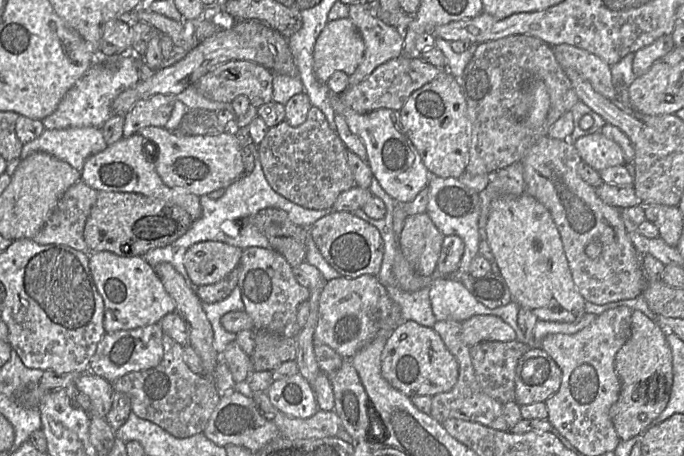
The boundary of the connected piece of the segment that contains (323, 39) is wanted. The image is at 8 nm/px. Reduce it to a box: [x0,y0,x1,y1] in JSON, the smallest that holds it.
[314,17,363,84]

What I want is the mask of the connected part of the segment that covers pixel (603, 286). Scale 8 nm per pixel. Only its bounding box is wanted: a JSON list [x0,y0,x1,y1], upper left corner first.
[521,135,645,304]

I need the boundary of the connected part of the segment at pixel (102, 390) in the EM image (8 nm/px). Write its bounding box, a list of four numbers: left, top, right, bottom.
[73,372,114,417]

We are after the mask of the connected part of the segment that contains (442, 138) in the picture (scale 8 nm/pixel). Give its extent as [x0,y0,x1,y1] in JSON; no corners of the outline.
[399,70,472,178]

